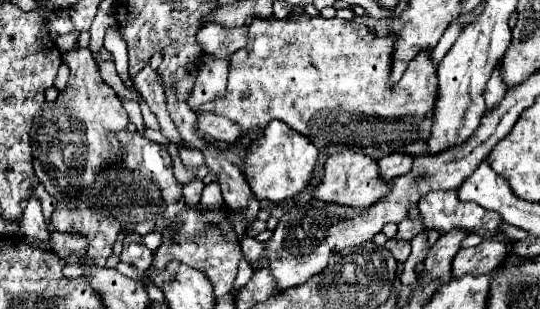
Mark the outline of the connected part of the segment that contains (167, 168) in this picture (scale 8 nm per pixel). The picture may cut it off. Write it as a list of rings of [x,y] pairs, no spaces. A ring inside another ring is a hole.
[[[128,130],[118,134],[126,156],[120,166],[112,170],[104,170],[96,180],[94,190],[80,190],[76,198],[68,204],[58,204],[52,214],[52,224],[60,232],[80,232],[88,238],[88,256],[92,258],[108,258],[112,256],[112,246],[122,230],[150,234],[162,232],[168,228],[176,214],[186,206],[182,196],[182,184],[174,178],[174,164],[166,150],[166,146],[156,144],[144,136],[130,134]]]

